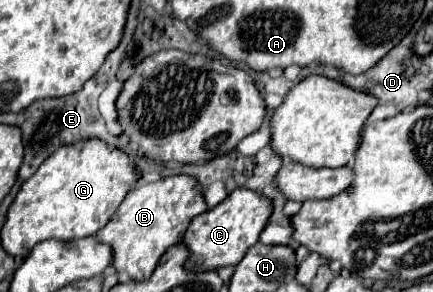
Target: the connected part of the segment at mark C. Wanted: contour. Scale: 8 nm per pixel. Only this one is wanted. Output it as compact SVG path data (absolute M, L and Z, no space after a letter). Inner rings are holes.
M235 189L217 207L207 209L189 223L183 237L183 243L189 249L189 259L185 267L195 273L235 267L241 257L245 257L247 249L257 243L259 233L267 225L269 215L271 201L267 197L257 197L257 193L249 193L247 189Z

